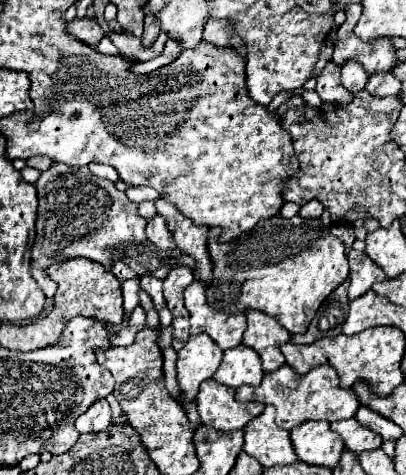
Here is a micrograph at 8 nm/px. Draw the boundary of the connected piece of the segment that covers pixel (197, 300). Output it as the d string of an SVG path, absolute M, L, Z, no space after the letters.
M192 281L190 287L184 291L184 303L190 311L190 323L192 335L206 333L214 343L220 345L220 349L234 349L242 343L242 335L246 329L246 317L244 315L228 315L212 311L206 303L206 285Z

